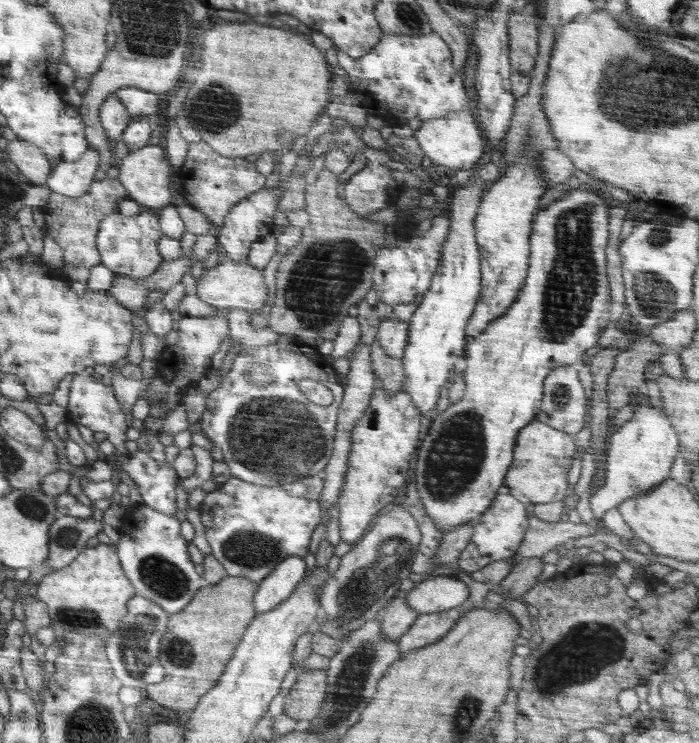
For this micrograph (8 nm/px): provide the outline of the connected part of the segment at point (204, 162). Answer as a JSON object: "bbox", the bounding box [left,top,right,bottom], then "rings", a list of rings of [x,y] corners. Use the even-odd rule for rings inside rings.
{"bbox":[178,142,267,228],"rings":[[[204,142],[191,143],[186,164],[178,170],[182,176],[183,194],[188,204],[209,217],[217,228],[225,223],[226,216],[234,206],[254,192],[261,191],[267,176],[245,157],[227,157],[210,148]]]}

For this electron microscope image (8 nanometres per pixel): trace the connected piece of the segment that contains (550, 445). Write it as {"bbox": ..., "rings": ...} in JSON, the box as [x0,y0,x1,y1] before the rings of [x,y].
{"bbox":[506,420,574,504],"rings":[[[535,420],[518,437],[518,460],[514,461],[514,468],[510,468],[510,476],[506,476],[506,486],[516,488],[526,496],[530,502],[544,504],[558,502],[566,496],[568,480],[566,474],[572,466],[574,456],[574,438],[561,429]]]}

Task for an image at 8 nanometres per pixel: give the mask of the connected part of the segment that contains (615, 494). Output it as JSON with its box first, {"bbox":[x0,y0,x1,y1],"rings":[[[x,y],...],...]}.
{"bbox":[589,392,678,518],"rings":[[[631,392],[631,400],[629,404],[634,409],[633,418],[621,426],[617,431],[614,431],[609,438],[609,446],[607,447],[607,462],[605,466],[605,483],[593,492],[589,498],[591,510],[594,518],[602,518],[604,513],[611,508],[616,508],[625,500],[645,494],[651,488],[657,487],[669,478],[672,465],[675,461],[675,456],[678,452],[678,439],[674,432],[673,426],[670,426],[670,417],[667,412],[660,412],[652,406],[638,406],[634,405],[633,396],[637,392]]]}

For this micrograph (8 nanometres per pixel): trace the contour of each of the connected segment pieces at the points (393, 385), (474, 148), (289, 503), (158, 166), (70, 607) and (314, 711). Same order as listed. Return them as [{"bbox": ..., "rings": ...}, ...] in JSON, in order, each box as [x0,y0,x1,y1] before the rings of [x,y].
[{"bbox":[372,342,404,394],"rings":[[[378,342],[372,345],[372,365],[387,393],[394,394],[404,384],[404,367],[401,359],[386,356]]]},{"bbox":[413,108,486,170],"rings":[[[468,108],[439,119],[423,121],[422,126],[414,131],[413,136],[422,148],[422,152],[430,158],[433,164],[447,166],[455,170],[472,168],[486,152],[486,144],[482,140],[482,134],[478,132],[476,120]]]},{"bbox":[198,477,322,583],"rings":[[[236,477],[228,478],[213,492],[208,493],[198,508],[206,538],[211,546],[211,556],[222,564],[228,577],[246,577],[255,583],[264,581],[282,560],[289,559],[290,556],[302,556],[304,559],[309,552],[312,532],[321,522],[322,516],[321,505],[314,498],[294,496],[281,486],[262,486]]]},{"bbox":[119,141,175,211],"rings":[[[154,141],[144,148],[130,152],[120,165],[119,179],[129,189],[129,196],[140,204],[159,211],[172,205],[172,200],[175,198],[175,194],[172,194],[172,188],[170,188],[170,184],[172,184],[172,172],[170,172],[172,166],[166,158],[166,151],[164,146],[159,145],[158,141]]]},{"bbox":[37,543,138,640],"rings":[[[100,543],[86,548],[70,566],[44,576],[38,584],[37,597],[48,604],[53,622],[66,630],[106,640],[120,631],[129,615],[129,602],[138,594],[120,558],[114,544]]]},{"bbox":[283,669,327,720],"rings":[[[310,669],[300,675],[285,695],[283,713],[296,720],[310,720],[318,716],[327,687],[326,669]]]}]

